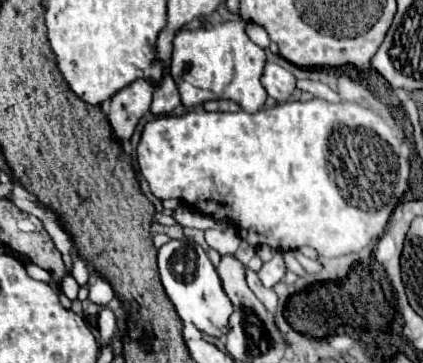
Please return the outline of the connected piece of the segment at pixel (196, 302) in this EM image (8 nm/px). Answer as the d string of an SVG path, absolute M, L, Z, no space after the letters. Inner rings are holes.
M169 241L159 249L159 273L161 283L165 287L167 297L175 305L177 315L183 323L193 323L199 331L221 337L229 333L229 317L233 313L233 303L223 291L221 277L217 275L217 269L205 255L203 247L195 243L195 249L189 241Z

